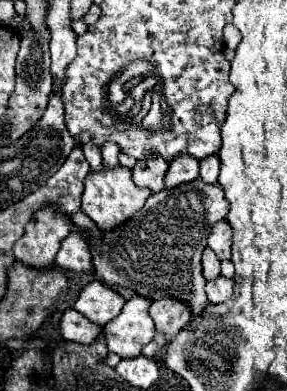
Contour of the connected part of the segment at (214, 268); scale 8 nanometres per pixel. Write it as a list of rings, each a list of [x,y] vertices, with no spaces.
[[[206,248],[202,254],[202,266],[204,266],[204,276],[208,280],[214,280],[220,276],[220,260],[210,248]]]

